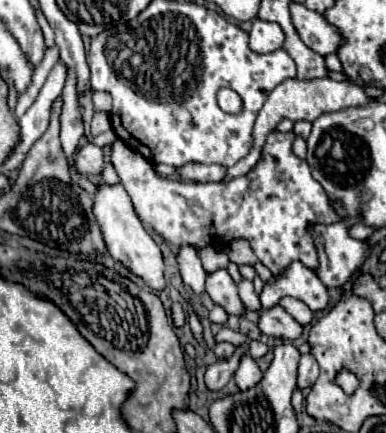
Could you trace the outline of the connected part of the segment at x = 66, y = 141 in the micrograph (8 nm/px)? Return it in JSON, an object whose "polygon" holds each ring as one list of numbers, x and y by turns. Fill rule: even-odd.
{"polygon":[[68,69,68,81,66,81,66,91,62,93,62,113,60,113,60,141,64,155,70,163,72,169,76,169,74,153,78,151,78,143,84,135,82,127,82,117,78,109,78,95,74,91,74,75,70,75]]}

